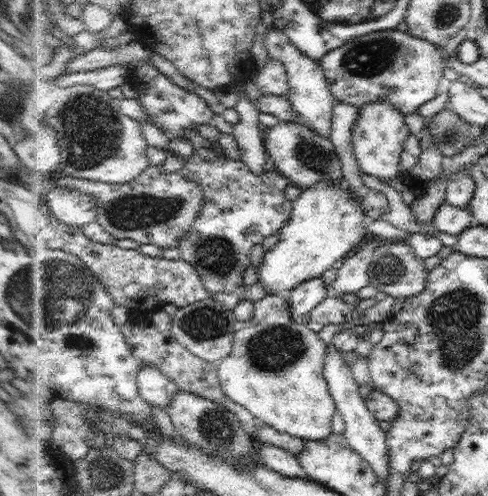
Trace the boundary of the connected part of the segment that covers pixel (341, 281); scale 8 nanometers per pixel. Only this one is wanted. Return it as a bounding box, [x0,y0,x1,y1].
[329,236,384,297]

